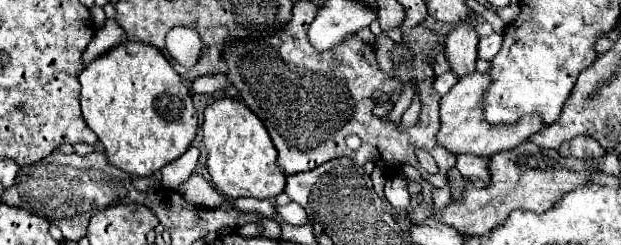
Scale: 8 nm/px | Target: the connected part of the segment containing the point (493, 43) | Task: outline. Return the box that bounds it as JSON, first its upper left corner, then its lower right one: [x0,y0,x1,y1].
[479,32,501,60]

